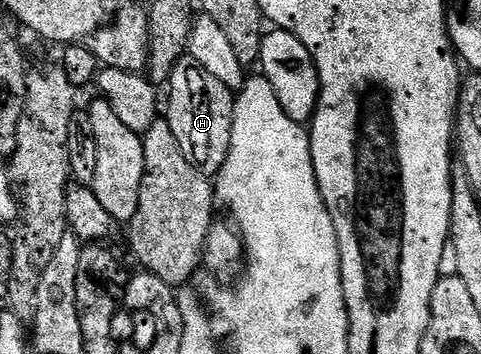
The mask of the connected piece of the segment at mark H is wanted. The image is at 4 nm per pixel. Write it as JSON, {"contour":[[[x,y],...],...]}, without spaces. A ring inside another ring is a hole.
{"contour":[[[191,57],[181,59],[173,67],[168,89],[166,118],[170,129],[174,129],[174,137],[178,137],[178,145],[182,145],[182,153],[186,153],[186,161],[198,173],[209,177],[219,175],[230,150],[233,92]]]}

